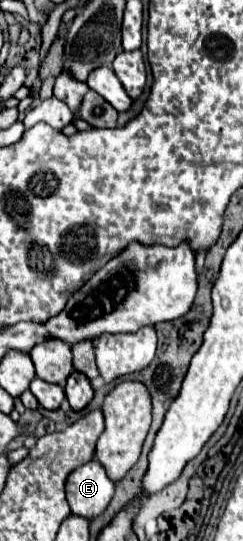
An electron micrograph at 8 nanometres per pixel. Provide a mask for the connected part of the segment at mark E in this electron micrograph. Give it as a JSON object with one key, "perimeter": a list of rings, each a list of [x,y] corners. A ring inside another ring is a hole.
{"perimeter":[[[92,459],[76,467],[66,481],[66,499],[72,513],[92,519],[100,515],[114,495],[114,481],[106,475],[106,469],[98,459]]]}

